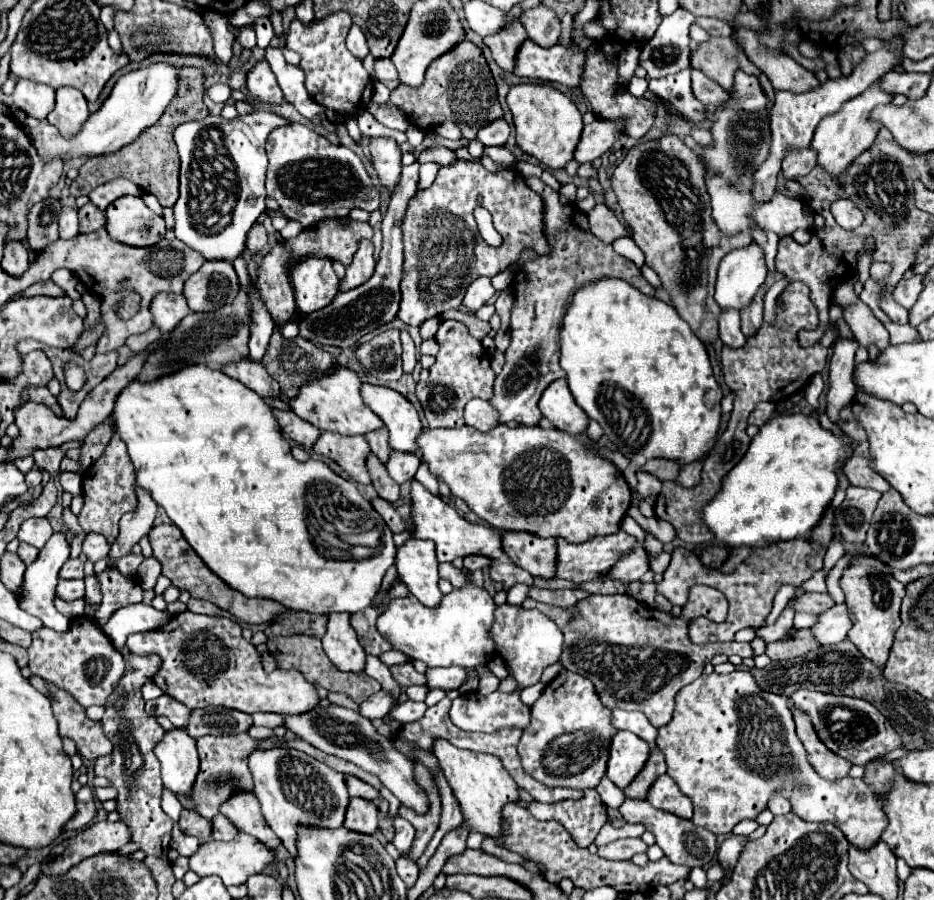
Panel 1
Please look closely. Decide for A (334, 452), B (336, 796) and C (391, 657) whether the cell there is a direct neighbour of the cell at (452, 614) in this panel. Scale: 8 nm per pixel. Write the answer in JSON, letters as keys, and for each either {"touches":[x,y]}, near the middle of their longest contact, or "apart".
{"A":"apart","B":"apart","C":{"touches":[402,651]}}

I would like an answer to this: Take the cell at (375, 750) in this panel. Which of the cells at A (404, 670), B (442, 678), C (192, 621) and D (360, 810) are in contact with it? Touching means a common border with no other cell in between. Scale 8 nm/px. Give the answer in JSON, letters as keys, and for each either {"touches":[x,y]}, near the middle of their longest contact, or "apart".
{"A":"apart","B":"apart","C":{"touches":[302,711]},"D":"apart"}

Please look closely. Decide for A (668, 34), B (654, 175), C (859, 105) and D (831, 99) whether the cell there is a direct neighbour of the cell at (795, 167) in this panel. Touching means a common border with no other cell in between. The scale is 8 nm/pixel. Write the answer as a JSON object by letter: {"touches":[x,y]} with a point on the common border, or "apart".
{"A":"apart","B":"apart","C":{"touches":[814,154]},"D":{"touches":[787,154]}}

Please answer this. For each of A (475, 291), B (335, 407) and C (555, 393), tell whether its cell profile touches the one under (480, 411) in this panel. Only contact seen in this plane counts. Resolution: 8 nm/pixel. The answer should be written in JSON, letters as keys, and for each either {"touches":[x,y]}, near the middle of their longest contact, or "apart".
{"A":"apart","B":"apart","C":"apart"}

